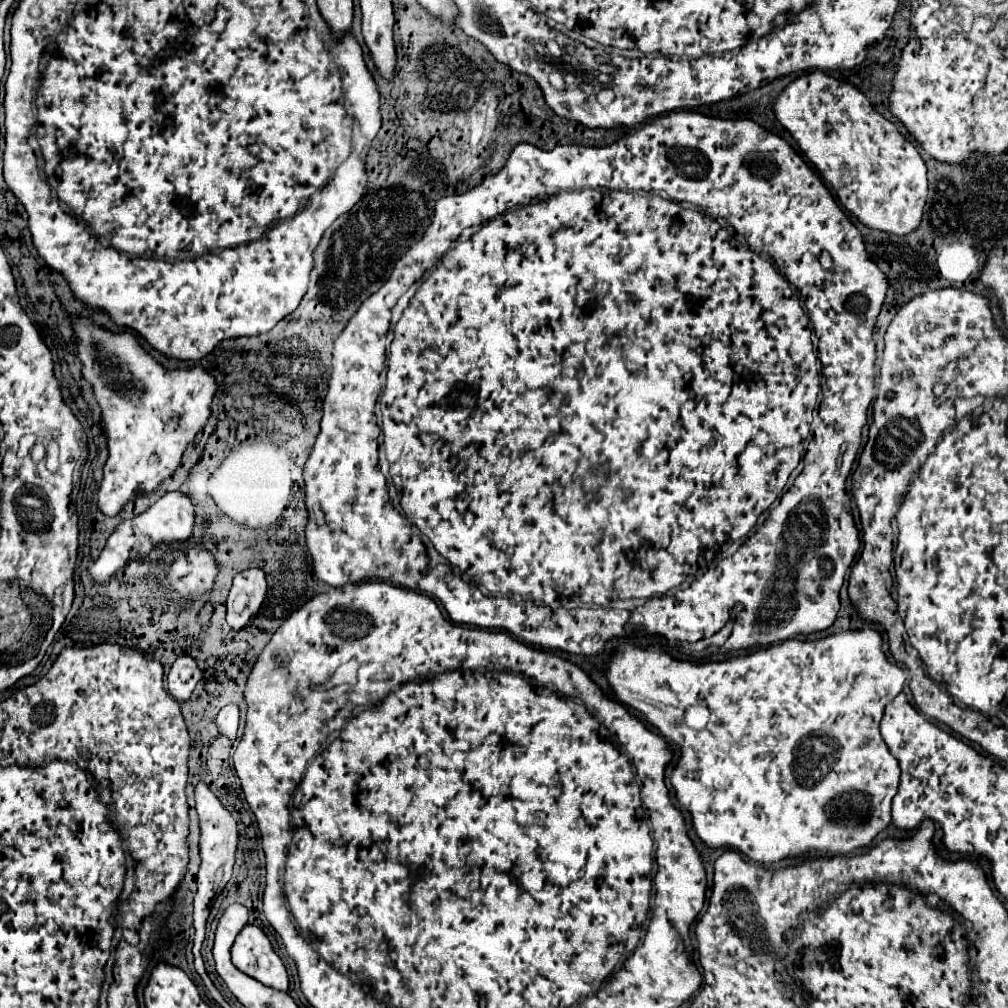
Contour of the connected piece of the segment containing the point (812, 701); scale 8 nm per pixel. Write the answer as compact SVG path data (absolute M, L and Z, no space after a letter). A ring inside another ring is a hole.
M847 630L847 632L829 634L829 636L819 638L819 640L797 640L797 638L789 638L789 640L783 640L783 642L779 642L779 644L771 644L771 646L765 646L765 648L755 650L755 652L751 652L751 654L745 654L745 656L727 658L727 660L723 660L723 662L685 662L685 660L675 660L673 656L669 656L669 654L663 650L661 644L649 644L647 648L641 648L641 646L637 646L635 642L621 642L621 644L617 644L615 652L613 652L613 654L609 656L609 660L605 662L603 672L605 672L605 678L607 678L607 682L609 682L609 686L611 686L611 690L613 690L613 694L615 694L615 698L617 698L621 704L627 704L629 708L641 712L641 714L647 718L649 724L653 724L653 710L651 710L651 706L653 706L653 704L659 706L659 710L655 712L655 724L653 724L653 726L661 732L663 738L667 738L671 744L675 744L675 746L679 748L679 752L681 752L679 762L675 764L675 768L673 768L673 772L671 772L671 784L673 784L673 788L675 788L675 796L677 796L679 804L683 804L683 806L689 810L691 822L693 822L693 828L695 828L697 836L699 836L709 848L713 848L713 850L737 850L737 852L741 852L745 858L749 858L749 860L753 860L753 862L759 862L759 864L763 864L763 866L771 866L771 864L775 864L775 862L781 862L781 860L787 860L787 858L797 858L797 856L801 856L801 854L805 854L805 852L811 852L811 850L819 850L819 852L823 852L823 854L851 854L851 852L855 852L855 850L859 850L859 848L867 848L867 846L875 840L875 836L877 836L879 832L883 832L883 830L891 824L891 800L893 800L893 796L897 794L897 786L899 786L899 764L895 762L895 756L889 752L887 744L883 742L883 738L881 738L881 734L879 734L879 722L881 722L881 716L883 716L885 706L887 706L897 694L903 692L903 686L905 686L905 672L903 672L899 666L893 666L893 664L887 660L887 656L885 656L885 652L883 652L881 646L883 646L883 638L881 638L881 632L877 632L877 630ZM693 704L707 706L709 712L711 712L711 718L709 718L709 722L707 722L707 726L705 726L703 730L693 730L693 728L689 728L689 726L685 724L685 710L687 710L687 706L693 706Z

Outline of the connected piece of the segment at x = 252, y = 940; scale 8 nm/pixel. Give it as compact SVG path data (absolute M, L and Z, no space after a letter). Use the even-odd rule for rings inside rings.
M247 924L231 948L231 958L241 972L259 980L261 984L281 992L289 990L287 968L275 954L269 938L261 928Z

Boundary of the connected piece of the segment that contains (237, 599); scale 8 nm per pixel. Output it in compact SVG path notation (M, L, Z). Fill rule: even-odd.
M259 568L243 570L233 578L233 588L227 598L227 624L233 630L245 628L259 612L267 594L265 574Z

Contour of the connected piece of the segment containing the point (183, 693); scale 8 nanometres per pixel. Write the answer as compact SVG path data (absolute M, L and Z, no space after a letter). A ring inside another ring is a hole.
M179 656L167 674L167 688L177 702L187 702L191 700L191 692L199 678L201 672L195 660L191 656Z

